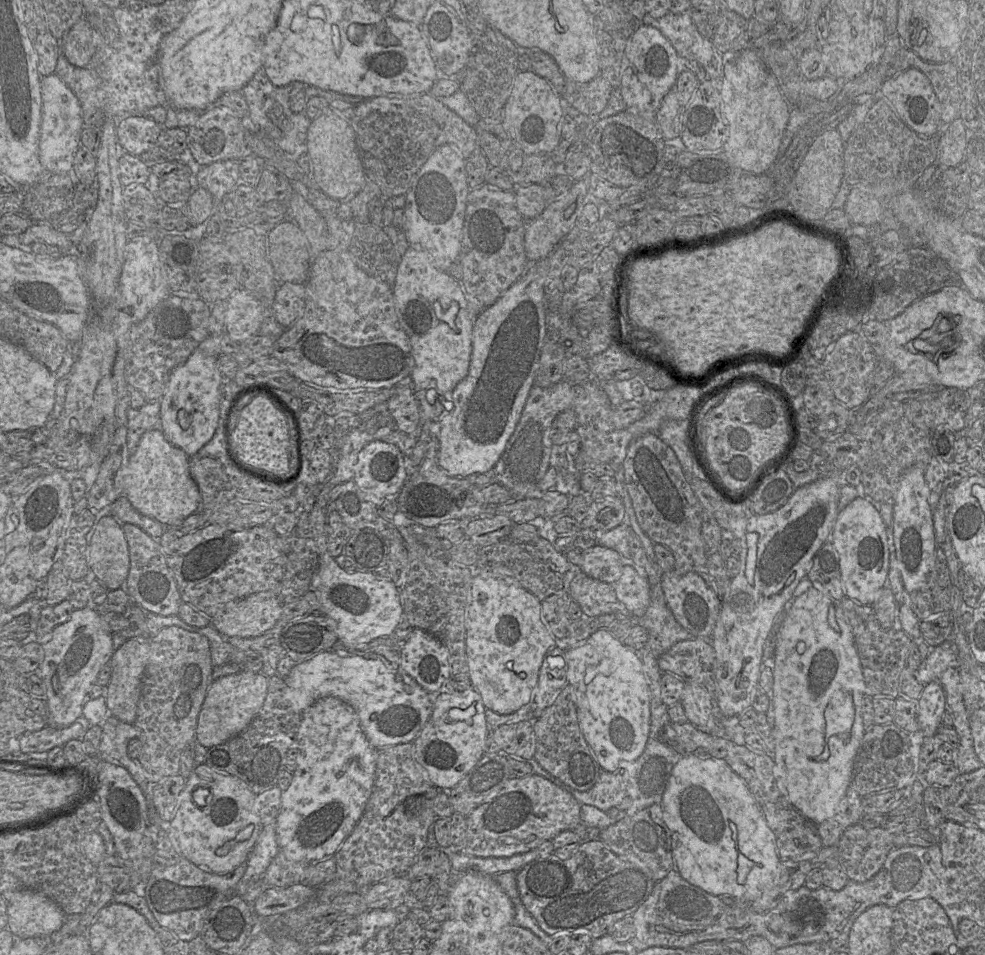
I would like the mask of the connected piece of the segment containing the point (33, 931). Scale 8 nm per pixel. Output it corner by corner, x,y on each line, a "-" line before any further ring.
16,891
6,901
8,930
20,939
49,937
67,919
61,908
46,896
30,891

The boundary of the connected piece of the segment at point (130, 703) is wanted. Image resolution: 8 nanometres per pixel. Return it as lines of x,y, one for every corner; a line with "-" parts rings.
134,637
126,640
113,652
110,659
111,678
105,688
105,701
109,714
117,719
134,724
140,698
142,677
150,654
150,639

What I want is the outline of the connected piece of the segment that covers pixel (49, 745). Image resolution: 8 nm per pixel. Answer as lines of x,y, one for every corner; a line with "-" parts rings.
81,716
74,723
65,727
45,726
38,731
25,732
19,736
20,751
23,753
39,752
38,754
46,754
54,747
63,747
69,740
82,739
89,727
88,722

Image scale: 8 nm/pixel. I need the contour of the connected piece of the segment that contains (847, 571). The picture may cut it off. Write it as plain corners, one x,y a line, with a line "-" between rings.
856,497
844,509
838,512
830,536
830,542
839,556
845,595
860,604
873,606
880,591
887,585
889,571
888,538
880,512
866,497

